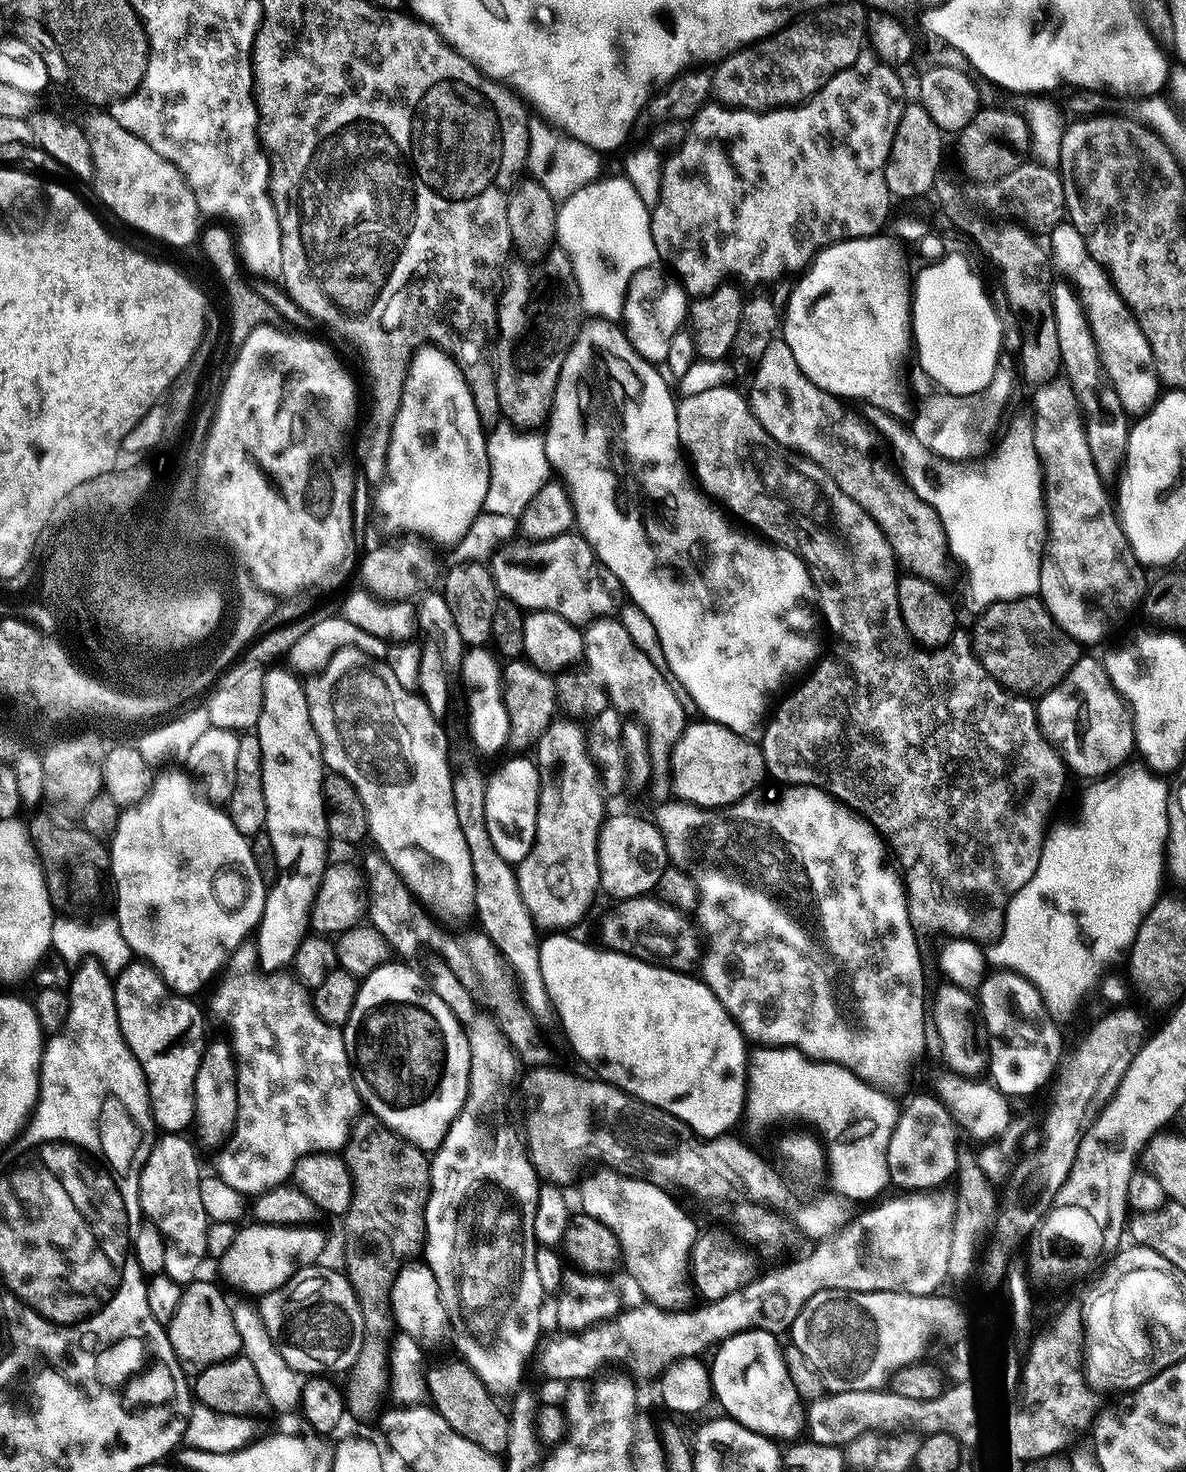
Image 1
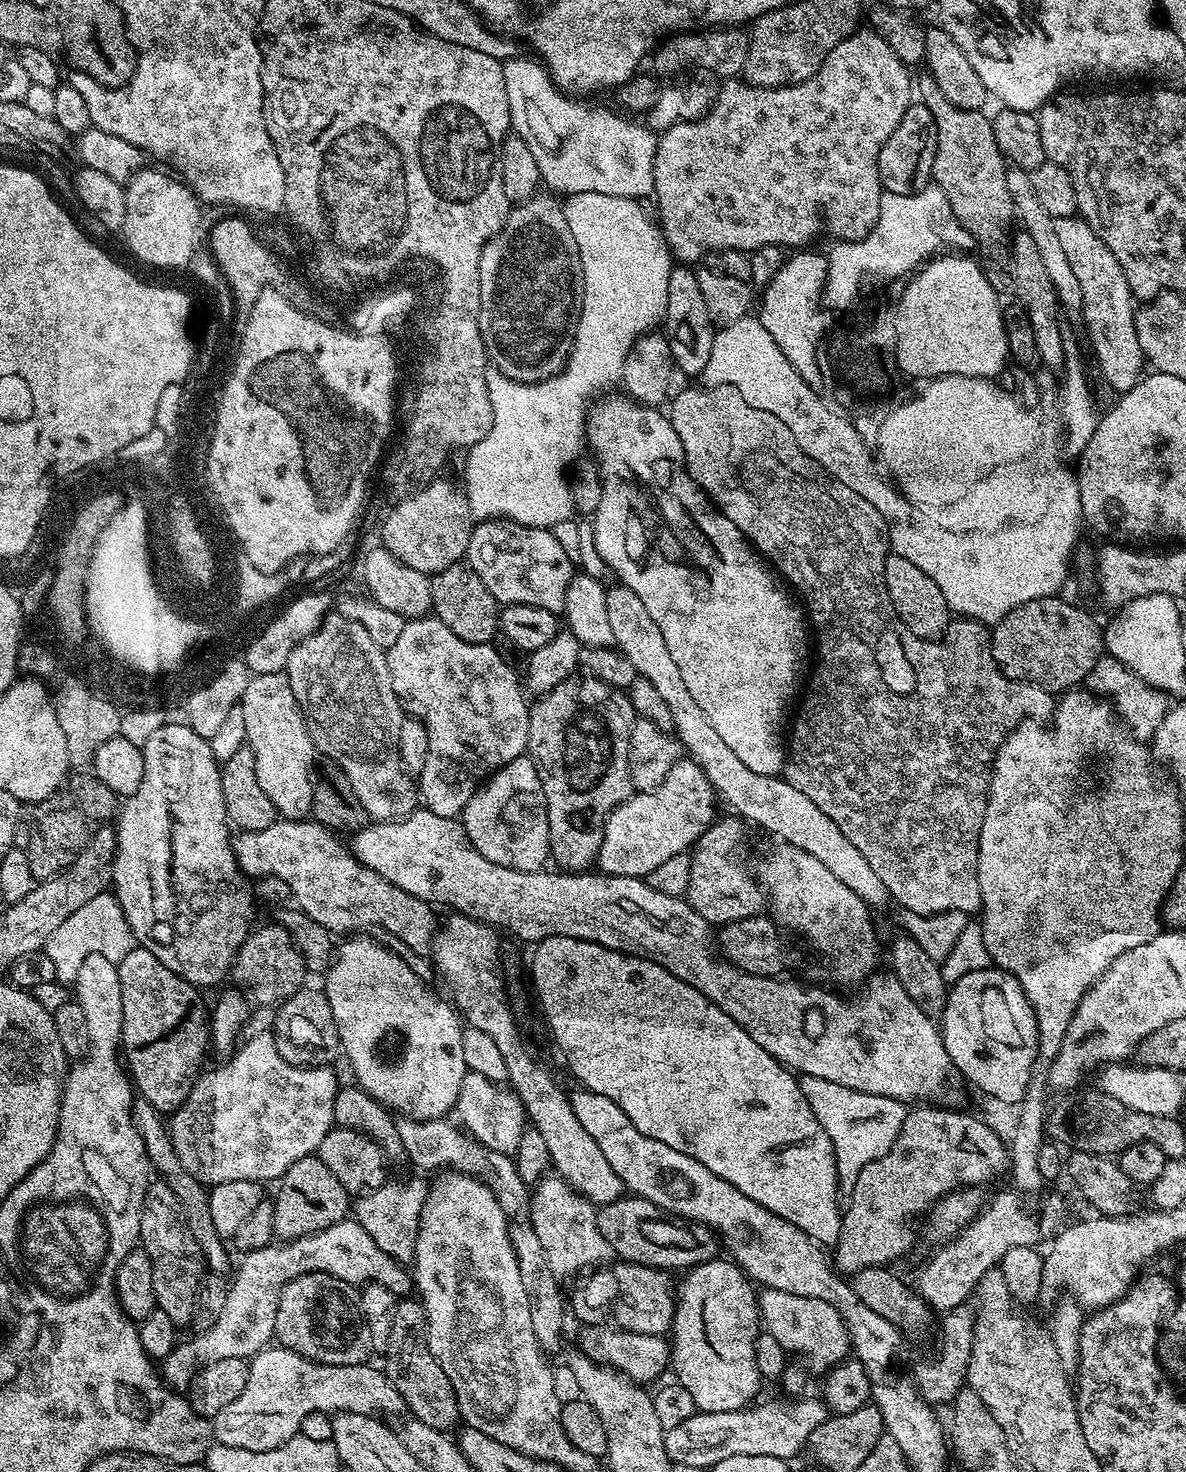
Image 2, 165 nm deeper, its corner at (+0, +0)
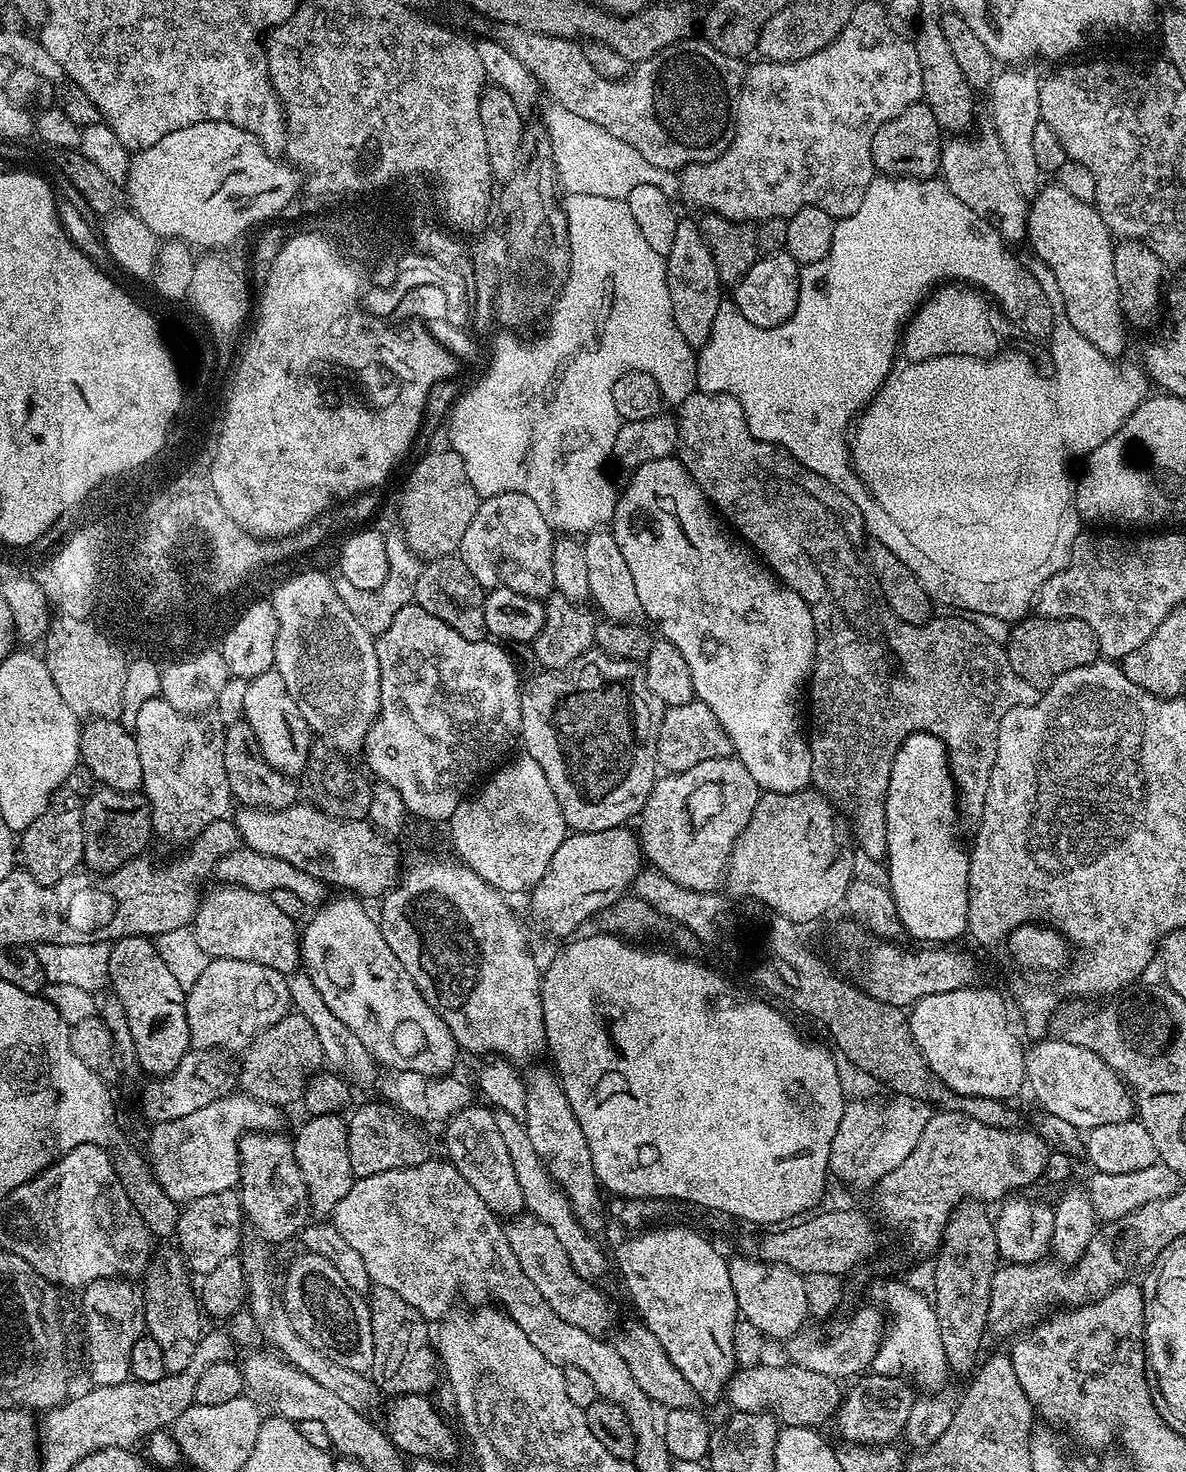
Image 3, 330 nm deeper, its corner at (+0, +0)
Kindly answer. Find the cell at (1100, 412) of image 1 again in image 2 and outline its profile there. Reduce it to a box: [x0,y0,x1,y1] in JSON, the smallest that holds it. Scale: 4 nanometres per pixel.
[1006,166,1084,325]

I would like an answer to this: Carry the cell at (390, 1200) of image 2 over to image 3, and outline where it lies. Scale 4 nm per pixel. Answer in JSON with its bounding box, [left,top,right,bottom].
[330,1158,498,1322]

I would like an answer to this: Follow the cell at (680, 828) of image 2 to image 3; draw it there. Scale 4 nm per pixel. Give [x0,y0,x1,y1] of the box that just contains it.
[530,826,642,937]

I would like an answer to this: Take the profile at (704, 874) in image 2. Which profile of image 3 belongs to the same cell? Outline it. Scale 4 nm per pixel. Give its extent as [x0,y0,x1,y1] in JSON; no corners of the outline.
[726,790,854,926]

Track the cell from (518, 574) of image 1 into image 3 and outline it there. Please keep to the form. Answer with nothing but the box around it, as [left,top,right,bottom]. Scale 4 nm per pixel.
[458,492,554,598]

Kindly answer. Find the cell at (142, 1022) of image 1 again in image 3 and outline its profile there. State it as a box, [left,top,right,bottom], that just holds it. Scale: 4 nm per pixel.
[108,937,192,1078]

